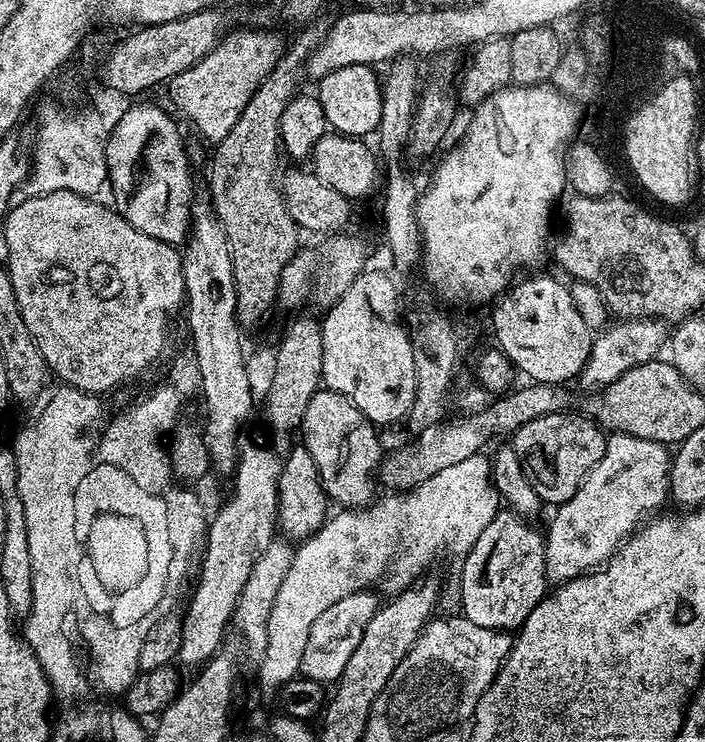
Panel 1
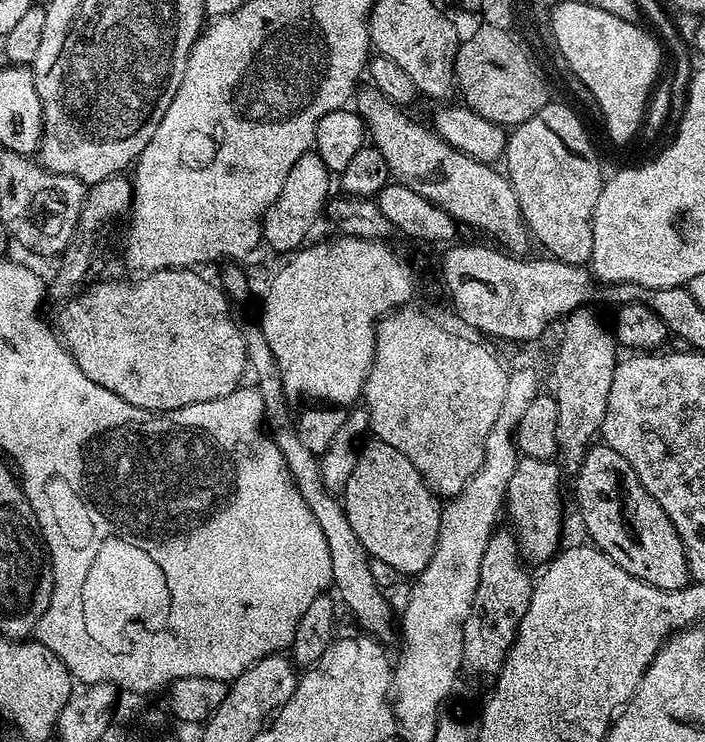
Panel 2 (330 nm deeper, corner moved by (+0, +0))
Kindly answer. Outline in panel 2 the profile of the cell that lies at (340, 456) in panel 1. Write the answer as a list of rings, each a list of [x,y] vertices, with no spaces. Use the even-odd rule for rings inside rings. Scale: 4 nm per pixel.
[[[372,438],[369,444],[359,449],[356,465],[350,474],[350,482],[346,482],[342,493],[342,503],[344,513],[350,522],[350,527],[354,529],[354,534],[358,534],[358,542],[367,550],[372,560],[386,562],[401,577],[415,578],[430,562],[434,554],[434,546],[438,542],[440,533],[440,509],[441,501],[435,492],[429,488],[428,483],[422,478],[422,474],[394,446],[386,442]]]

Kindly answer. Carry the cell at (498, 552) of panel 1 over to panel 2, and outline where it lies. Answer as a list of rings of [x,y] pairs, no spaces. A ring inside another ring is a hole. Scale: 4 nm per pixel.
[[[520,458],[516,461],[514,478],[510,478],[510,486],[506,497],[506,518],[510,525],[510,531],[516,538],[516,544],[520,548],[521,557],[525,561],[543,565],[561,551],[560,535],[564,532],[564,504],[560,501],[560,478],[562,472],[552,460],[530,460]]]

